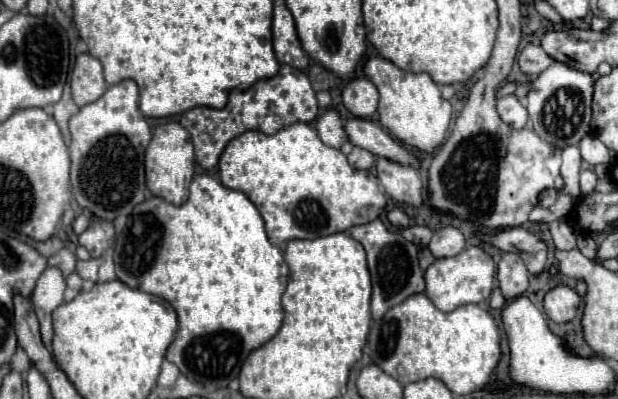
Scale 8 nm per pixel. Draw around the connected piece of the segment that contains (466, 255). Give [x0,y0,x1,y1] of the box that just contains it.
[425,246,497,312]

